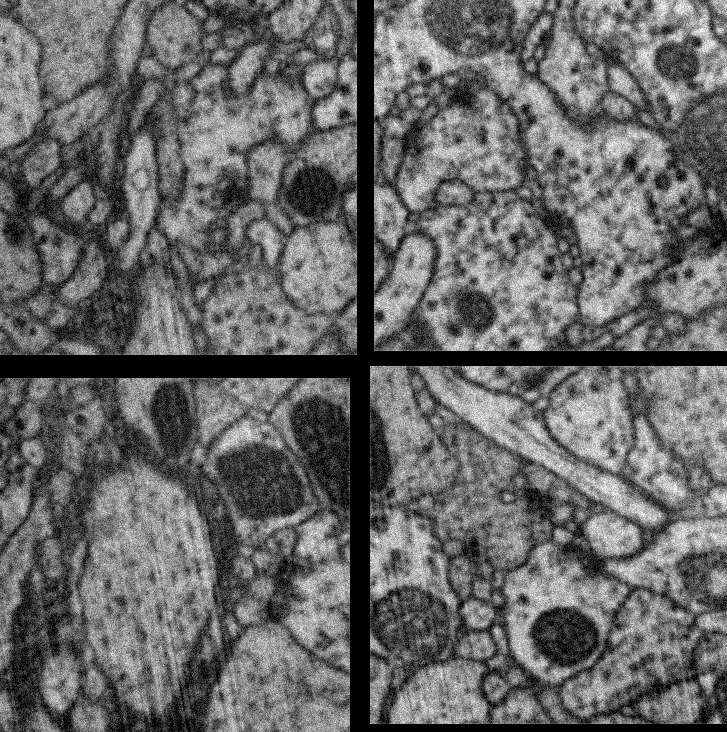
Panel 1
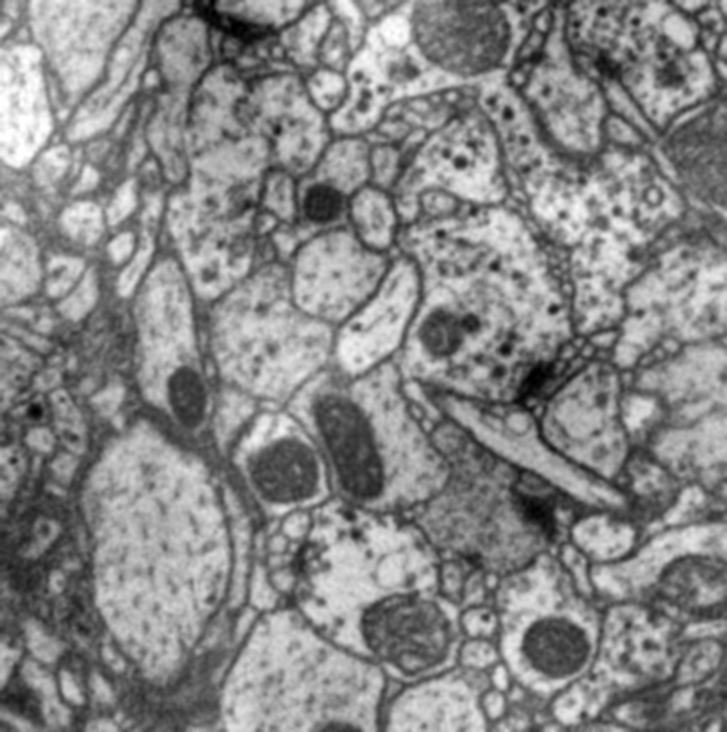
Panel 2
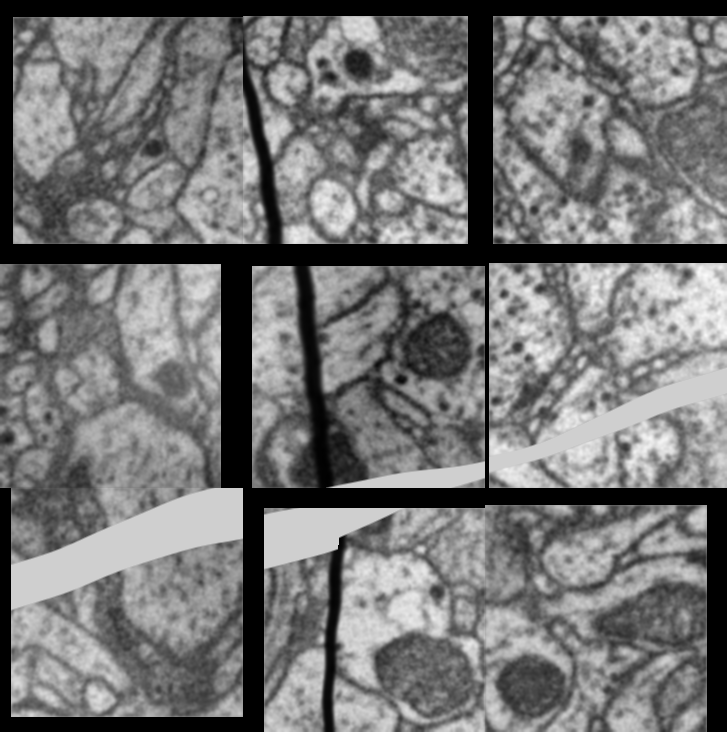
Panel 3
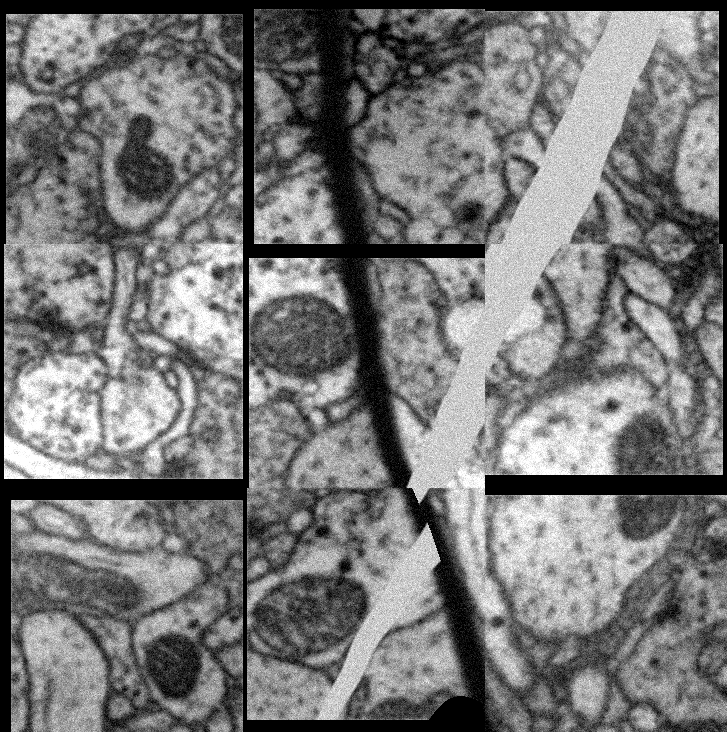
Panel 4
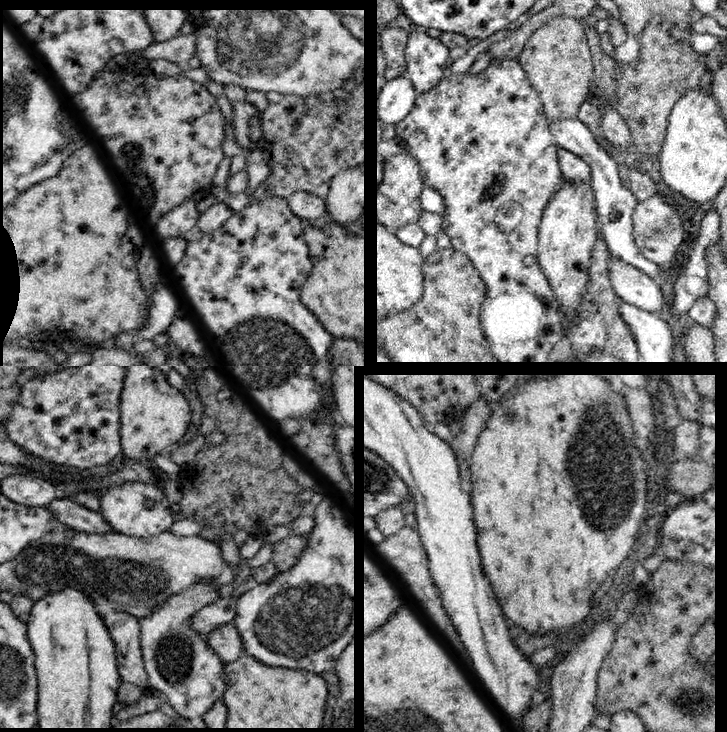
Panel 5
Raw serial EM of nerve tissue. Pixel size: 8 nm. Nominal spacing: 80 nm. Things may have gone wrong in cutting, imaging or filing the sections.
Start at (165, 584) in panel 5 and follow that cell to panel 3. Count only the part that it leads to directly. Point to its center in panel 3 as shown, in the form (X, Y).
(661, 605)

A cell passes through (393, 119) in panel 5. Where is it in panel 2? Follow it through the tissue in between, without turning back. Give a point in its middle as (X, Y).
(329, 89)

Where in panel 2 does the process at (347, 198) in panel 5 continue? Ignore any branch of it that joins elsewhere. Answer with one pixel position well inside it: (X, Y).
(374, 214)

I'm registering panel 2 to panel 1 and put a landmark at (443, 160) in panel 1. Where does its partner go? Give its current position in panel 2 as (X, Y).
(433, 175)

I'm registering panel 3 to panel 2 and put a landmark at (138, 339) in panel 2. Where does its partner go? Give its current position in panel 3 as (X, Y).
(122, 332)

